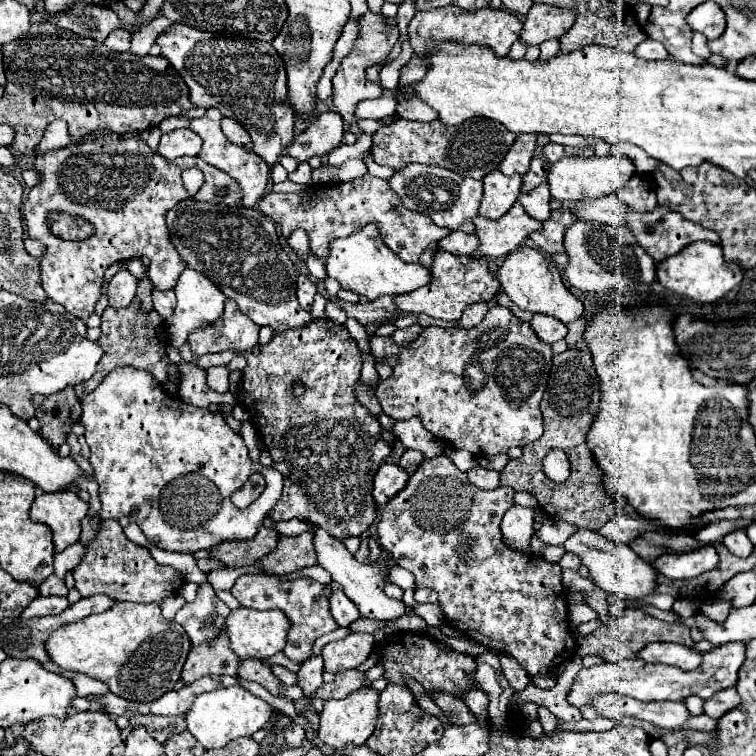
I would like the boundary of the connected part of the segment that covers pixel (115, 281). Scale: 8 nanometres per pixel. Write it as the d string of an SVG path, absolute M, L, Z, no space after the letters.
M127 269L117 271L107 285L109 305L111 307L127 307L135 295L135 289L137 289L137 279Z

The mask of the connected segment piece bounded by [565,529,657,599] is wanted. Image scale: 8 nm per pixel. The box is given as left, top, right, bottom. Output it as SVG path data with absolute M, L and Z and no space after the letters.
M577 529L565 541L565 551L575 553L581 559L581 565L585 565L589 569L589 575L591 575L593 583L599 589L603 589L607 593L613 593L619 599L637 599L637 597L643 597L643 595L651 595L653 589L655 589L657 571L651 565L647 565L629 547L617 545L615 541L611 541L605 535L601 535L599 531L593 531L593 529Z

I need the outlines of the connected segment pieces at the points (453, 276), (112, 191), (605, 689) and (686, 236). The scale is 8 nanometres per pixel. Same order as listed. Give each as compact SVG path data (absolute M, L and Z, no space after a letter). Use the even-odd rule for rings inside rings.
M437 249L429 265L429 273L431 281L425 287L395 297L395 305L399 305L401 311L409 311L415 315L425 313L429 317L455 321L461 317L465 307L477 301L493 301L495 293L499 291L499 281L495 277L497 263L489 257L455 257L451 253L443 253L441 249Z
M87 137L69 143L67 147L35 155L39 183L23 201L23 217L29 237L45 245L45 253L39 257L39 267L41 285L47 297L85 321L101 297L107 267L133 257L149 257L148 276L155 288L163 291L175 287L185 265L169 241L165 213L189 197L181 179L181 173L189 167L197 167L205 175L205 183L195 193L195 201L227 203L231 207L241 205L241 189L227 173L211 167L199 157L167 161L151 151L145 141L135 137ZM49 213L81 217L89 221L95 231L85 241L63 241L51 233Z
M727 643L717 647L715 651L703 653L703 665L697 671L683 671L671 665L651 665L641 659L625 659L617 663L599 663L595 667L583 667L569 693L567 703L581 709L589 707L595 697L603 693L621 693L627 697L635 697L637 701L685 701L689 695L697 695L701 699L709 699L721 689L733 687L737 681L737 671L745 661L745 643Z
M655 207L651 213L637 213L637 211L631 211L627 209L627 223L629 223L629 229L633 231L635 239L647 249L657 249L657 263L663 261L665 257L669 255L675 255L679 253L679 249L687 247L689 243L693 241L711 241L713 245L719 245L719 235L715 231L709 231L709 229L703 229L701 225L695 225L687 219L683 219L679 213L675 211L669 211L669 209L663 209L663 207Z

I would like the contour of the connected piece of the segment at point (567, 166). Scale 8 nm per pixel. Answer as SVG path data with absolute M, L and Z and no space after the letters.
M609 155L609 157L563 157L557 163L549 165L547 183L553 199L557 201L583 201L593 197L603 197L619 191L635 175L635 165L627 155Z

